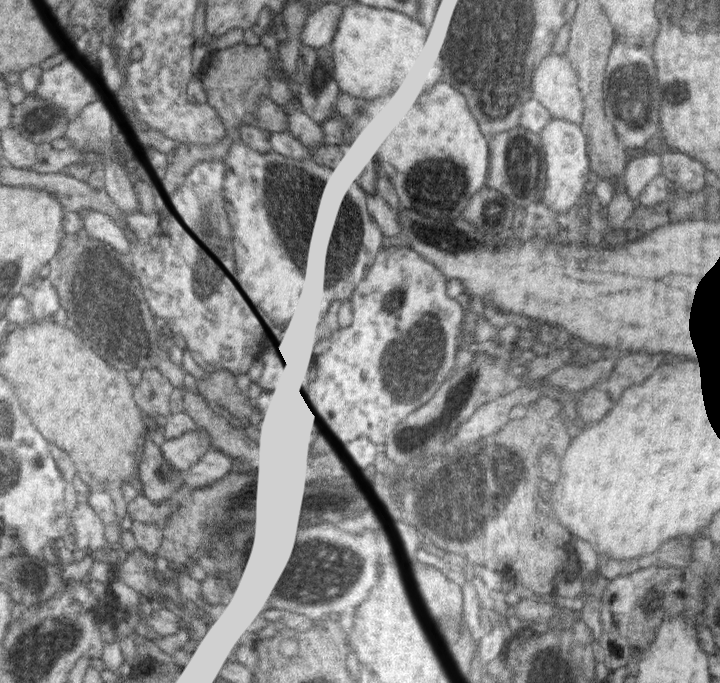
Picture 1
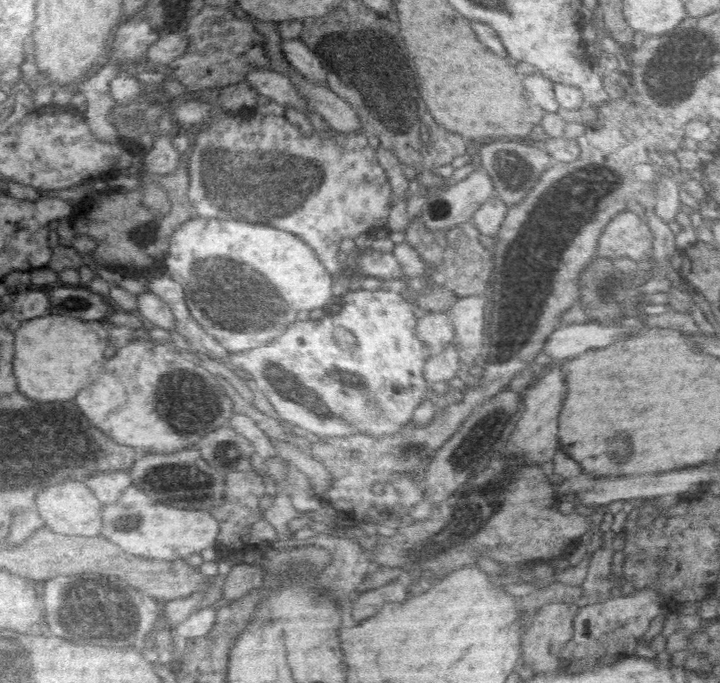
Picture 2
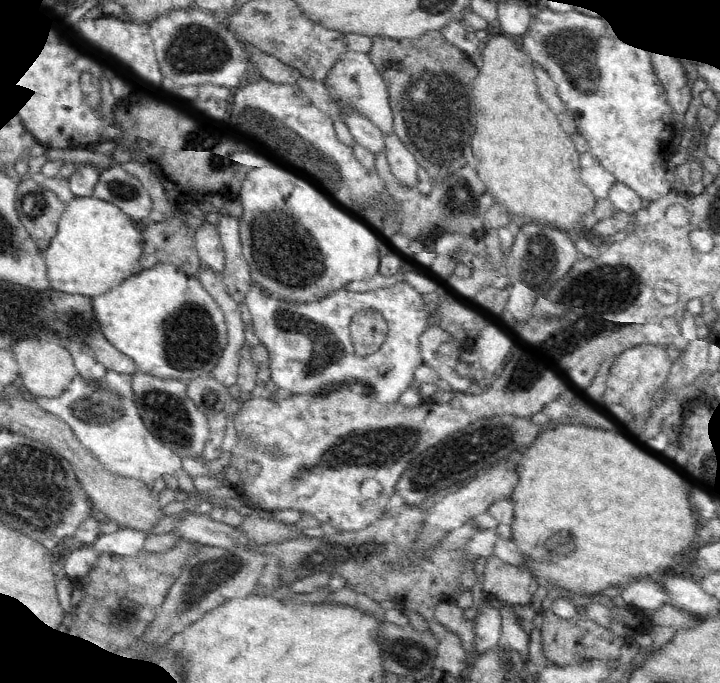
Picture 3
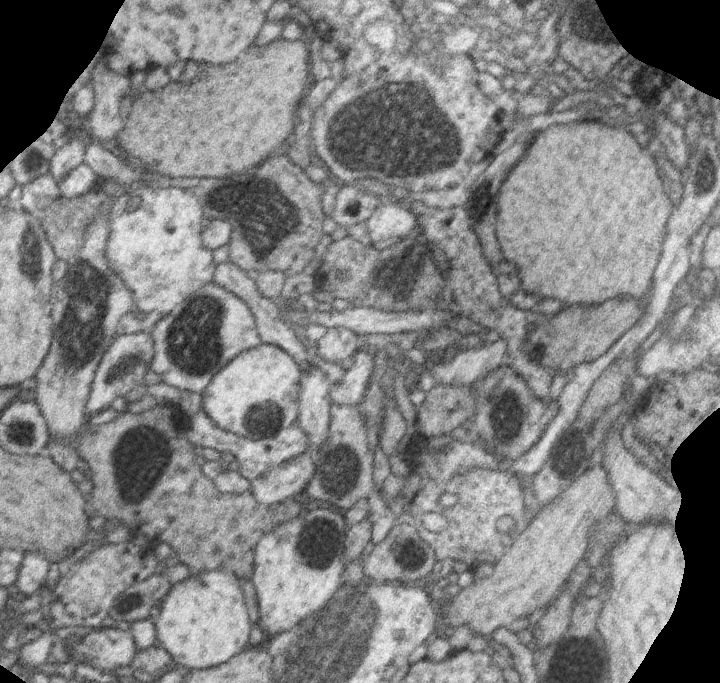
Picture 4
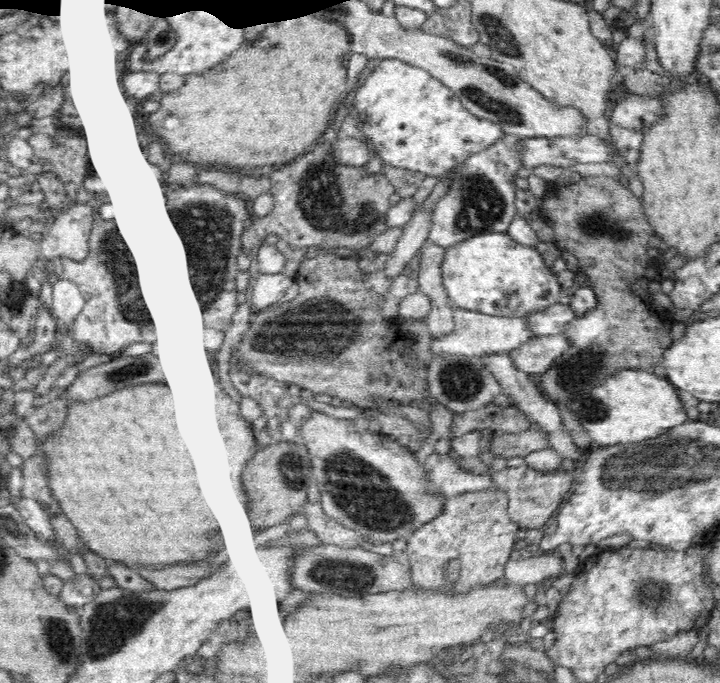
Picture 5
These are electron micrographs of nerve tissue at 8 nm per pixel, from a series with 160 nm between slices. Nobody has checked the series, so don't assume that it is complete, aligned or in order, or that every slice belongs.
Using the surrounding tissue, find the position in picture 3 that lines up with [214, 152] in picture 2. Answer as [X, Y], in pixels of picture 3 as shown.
[260, 127]

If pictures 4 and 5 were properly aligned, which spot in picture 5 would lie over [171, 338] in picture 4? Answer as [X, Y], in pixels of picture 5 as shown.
[480, 177]

